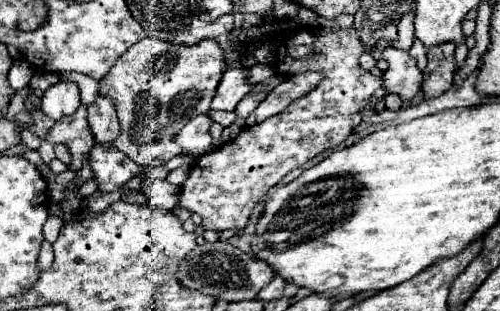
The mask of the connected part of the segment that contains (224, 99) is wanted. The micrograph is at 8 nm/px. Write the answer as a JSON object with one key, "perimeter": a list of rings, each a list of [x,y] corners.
{"perimeter":[[[242,65],[228,67],[222,75],[222,81],[218,85],[218,91],[210,103],[210,109],[234,109],[238,101],[250,91],[250,83],[246,81],[246,73]]]}

